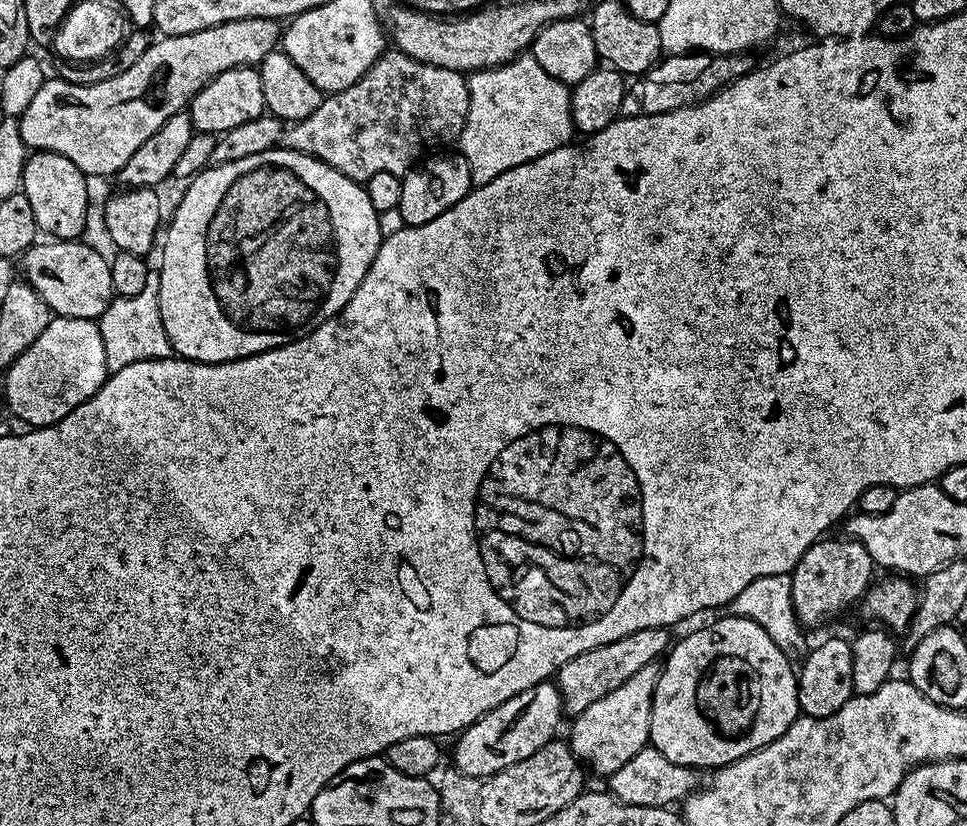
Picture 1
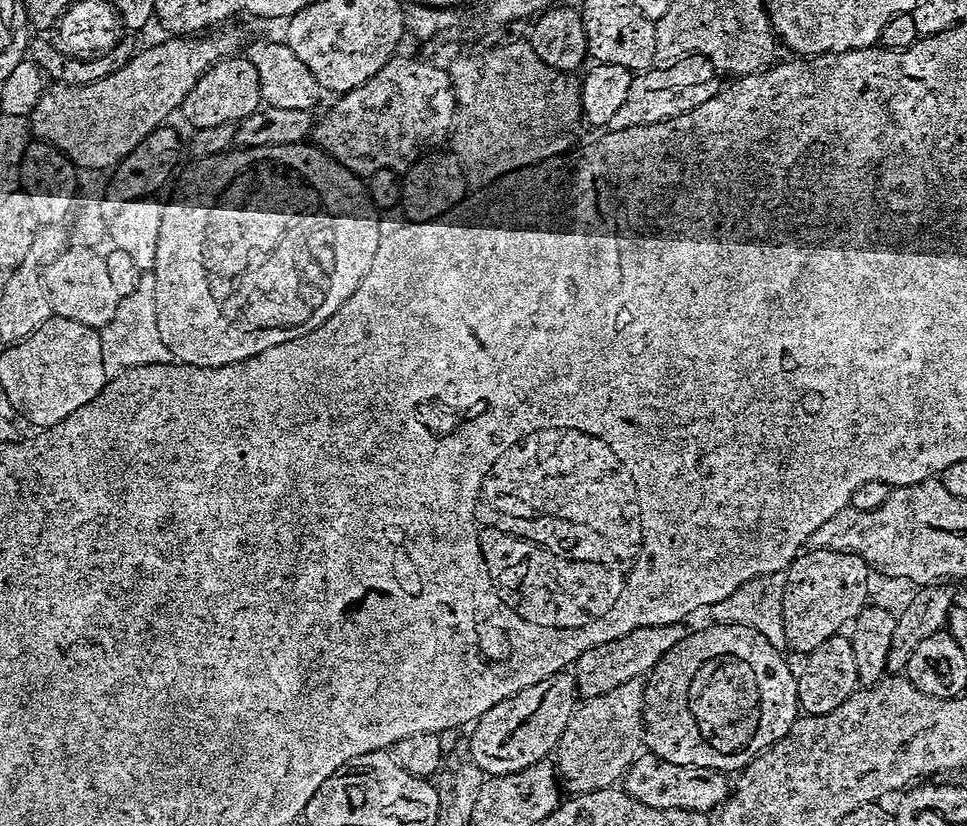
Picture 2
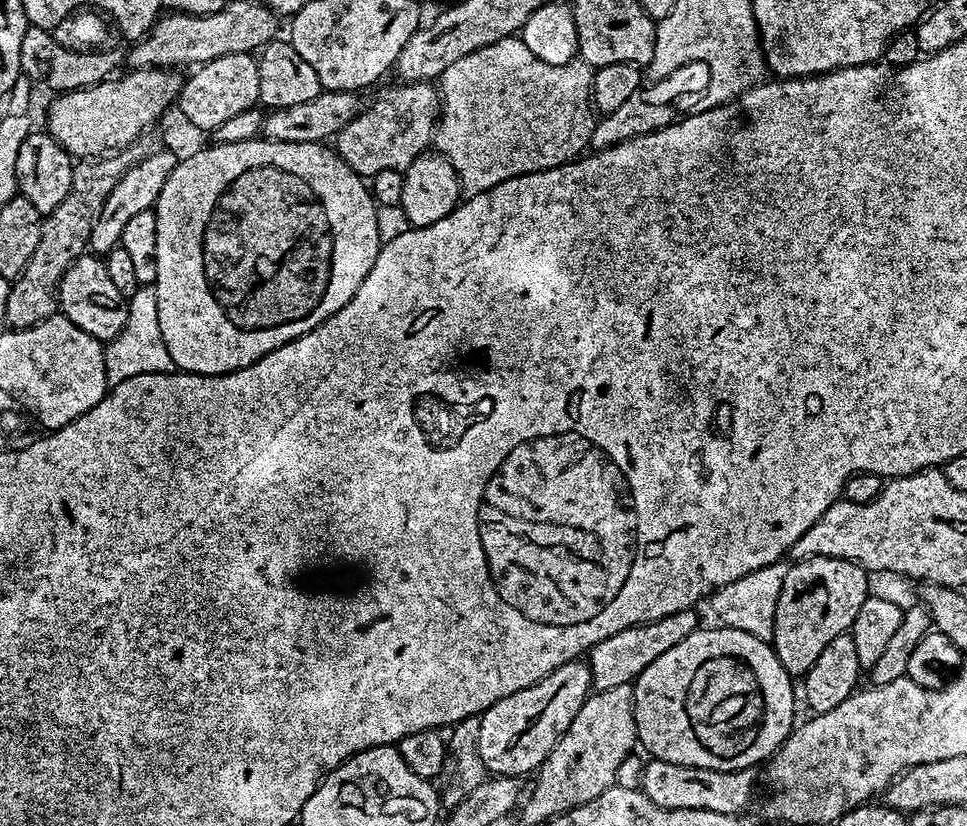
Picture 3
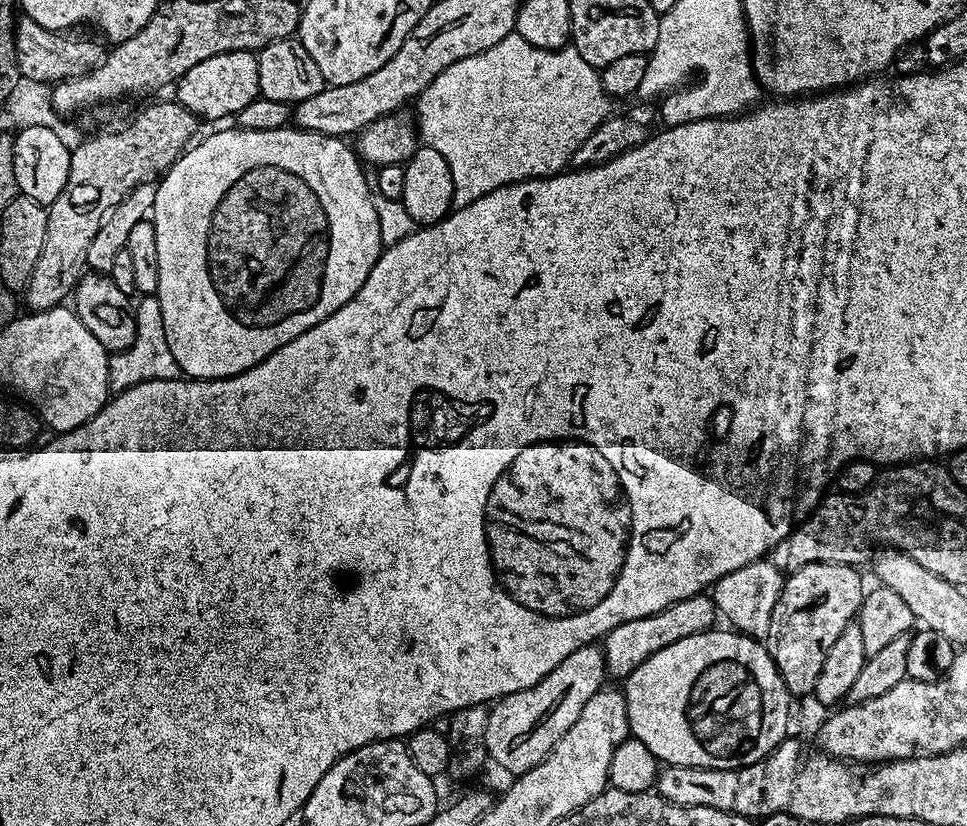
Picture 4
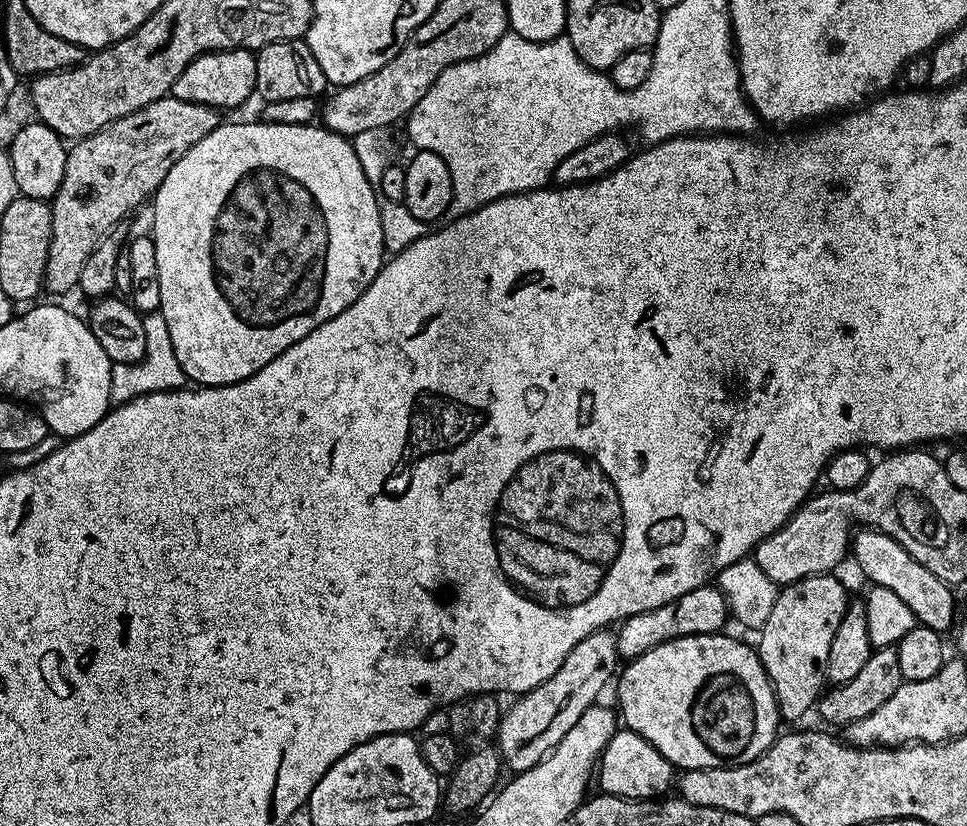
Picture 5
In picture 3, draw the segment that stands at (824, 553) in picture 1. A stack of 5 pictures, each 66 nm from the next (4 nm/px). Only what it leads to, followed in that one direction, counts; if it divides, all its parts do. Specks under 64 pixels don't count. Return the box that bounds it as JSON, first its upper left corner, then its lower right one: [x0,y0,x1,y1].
[770,556,870,678]

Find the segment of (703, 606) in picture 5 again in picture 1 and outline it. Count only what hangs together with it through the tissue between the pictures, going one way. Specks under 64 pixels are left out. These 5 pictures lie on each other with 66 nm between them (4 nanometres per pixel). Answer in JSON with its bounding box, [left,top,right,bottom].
[554,628,670,718]

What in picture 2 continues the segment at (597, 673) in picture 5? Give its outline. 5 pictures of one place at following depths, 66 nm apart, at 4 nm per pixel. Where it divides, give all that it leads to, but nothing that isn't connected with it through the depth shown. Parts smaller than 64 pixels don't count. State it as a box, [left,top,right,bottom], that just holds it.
[468,670,578,776]

